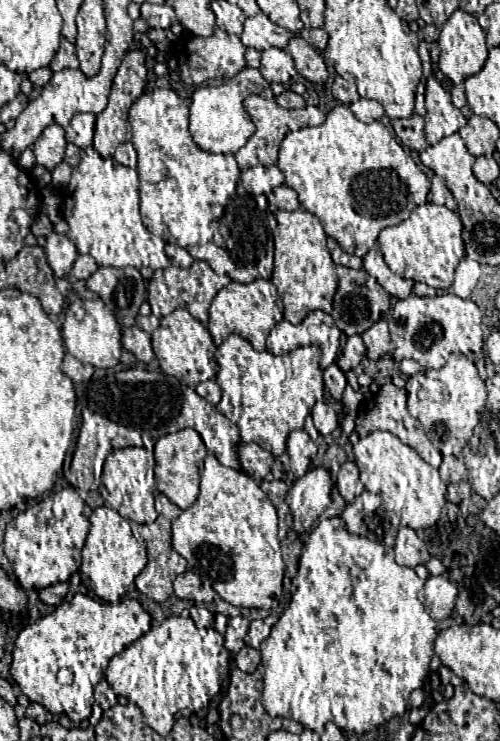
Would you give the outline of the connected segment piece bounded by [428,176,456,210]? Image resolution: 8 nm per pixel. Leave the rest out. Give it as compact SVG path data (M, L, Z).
M438 176L432 178L432 188L430 188L430 192L428 192L428 200L430 200L432 204L442 204L442 206L446 206L446 208L450 208L450 210L456 210L456 200L452 198L452 194L450 194L450 190L446 188L444 180L438 178Z

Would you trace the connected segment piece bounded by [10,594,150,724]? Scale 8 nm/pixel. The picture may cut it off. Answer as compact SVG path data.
M76 594L72 600L62 602L52 614L42 616L18 634L10 674L30 702L42 704L52 714L64 712L78 724L92 712L94 686L104 678L110 658L148 630L150 616L138 600L130 598L110 604Z

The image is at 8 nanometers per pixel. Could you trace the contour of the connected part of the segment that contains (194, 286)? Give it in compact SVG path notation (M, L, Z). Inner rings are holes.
M194 260L190 268L172 268L156 270L148 282L147 302L150 304L151 313L158 318L171 314L177 308L186 308L196 320L202 324L208 322L208 310L216 292L228 286L232 280L224 274L218 276L204 260Z

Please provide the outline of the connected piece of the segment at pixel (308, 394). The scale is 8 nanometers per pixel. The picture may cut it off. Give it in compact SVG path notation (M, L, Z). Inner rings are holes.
M230 334L216 350L220 366L216 382L222 388L222 400L216 408L240 428L242 442L256 442L274 456L280 456L286 450L288 434L302 428L314 402L324 399L318 360L318 346L302 346L286 356L274 356L268 350L254 350L240 334Z

